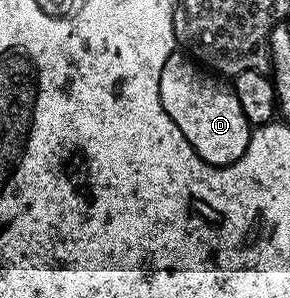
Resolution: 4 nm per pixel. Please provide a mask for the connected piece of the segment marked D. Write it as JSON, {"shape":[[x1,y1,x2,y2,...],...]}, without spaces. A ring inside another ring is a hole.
{"shape":[[175,54,164,62,162,85,158,87,160,102,168,118,180,126,180,134,184,134,199,160,215,166,235,164,244,150,248,150,252,131,248,118,244,118,244,110,240,110,233,87,218,80,221,79,195,63,189,55]]}

